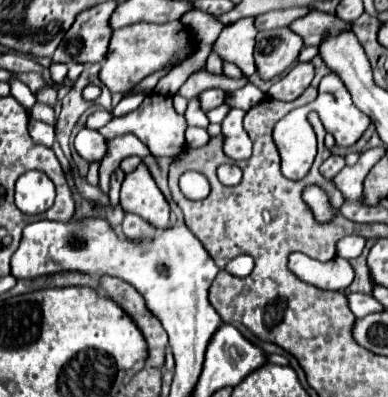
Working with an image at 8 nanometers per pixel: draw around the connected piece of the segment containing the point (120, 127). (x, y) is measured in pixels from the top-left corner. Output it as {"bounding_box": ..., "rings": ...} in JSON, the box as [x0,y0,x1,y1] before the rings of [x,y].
{"bounding_box":[98,93,188,157],"rings":[[[152,93],[144,99],[144,103],[136,111],[124,115],[124,117],[114,117],[108,125],[100,127],[98,133],[104,139],[114,139],[114,137],[124,135],[124,133],[134,133],[150,149],[150,153],[154,157],[162,157],[162,155],[176,157],[184,149],[184,131],[186,131],[186,127],[188,125],[186,125],[184,115],[178,115],[172,107],[172,97]]]}

